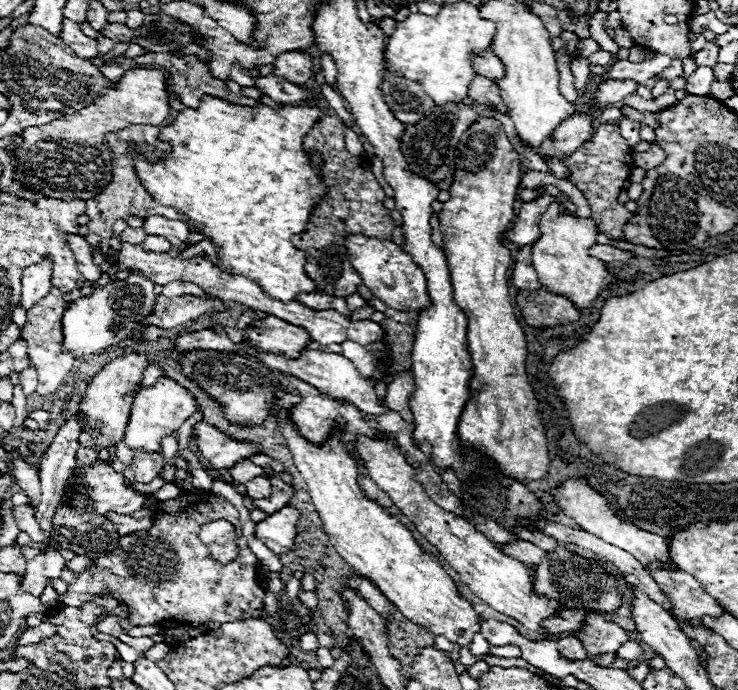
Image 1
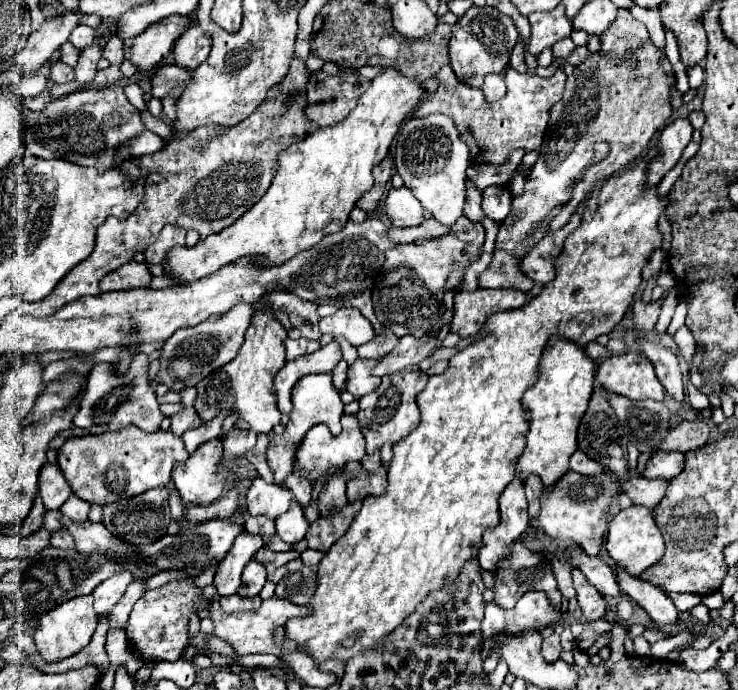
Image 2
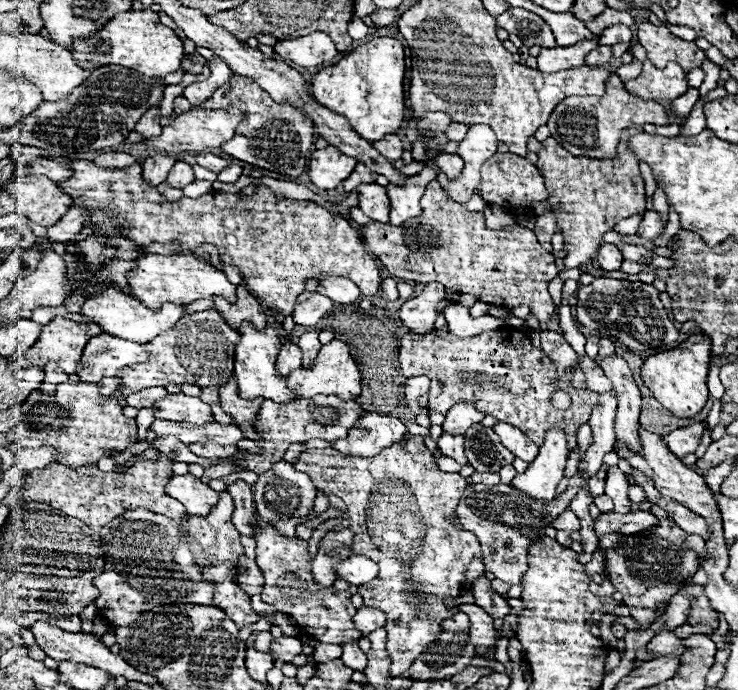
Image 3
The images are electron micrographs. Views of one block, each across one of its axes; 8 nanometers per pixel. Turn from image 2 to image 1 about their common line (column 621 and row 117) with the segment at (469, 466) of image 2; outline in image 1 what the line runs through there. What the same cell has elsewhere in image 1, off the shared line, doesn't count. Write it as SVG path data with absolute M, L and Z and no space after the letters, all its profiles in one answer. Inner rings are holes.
M202 96L200 100L200 106L198 108L186 108L182 112L178 112L174 116L174 122L170 122L168 126L164 126L160 130L160 140L166 140L166 142L172 142L172 152L158 160L156 164L148 162L148 160L136 160L136 172L138 172L138 178L142 180L144 188L148 192L152 192L152 198L164 206L172 206L180 212L184 212L186 216L190 216L194 222L200 222L204 224L204 230L202 234L210 236L214 240L216 246L220 246L220 254L218 258L232 270L240 272L242 276L248 276L250 280L254 280L256 284L262 286L262 290L270 296L270 298L276 298L280 302L292 302L296 300L298 294L308 294L308 292L316 292L316 282L310 280L304 272L304 264L306 264L306 256L304 256L304 250L298 250L296 246L292 246L290 238L294 236L294 230L304 230L306 222L308 222L308 216L310 216L310 210L314 204L318 204L320 196L324 196L326 192L326 184L320 180L320 152L312 152L308 154L304 148L302 148L302 140L304 136L314 128L314 124L322 118L322 112L318 106L314 104L300 104L300 106L282 106L282 108L270 108L262 102L258 102L256 106L238 106L238 104L232 104L232 102L226 102L222 98L216 98L216 96Z

